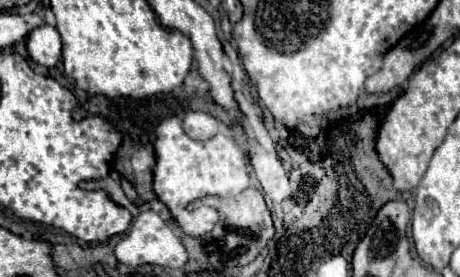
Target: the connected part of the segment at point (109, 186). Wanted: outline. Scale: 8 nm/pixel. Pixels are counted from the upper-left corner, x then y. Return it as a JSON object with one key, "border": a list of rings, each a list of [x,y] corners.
{"border":[[[111,171],[105,179],[82,181],[79,183],[79,188],[88,191],[105,191],[111,197],[111,201],[128,209],[133,218],[140,214],[139,208],[125,195],[121,187],[120,176],[116,171]]]}

